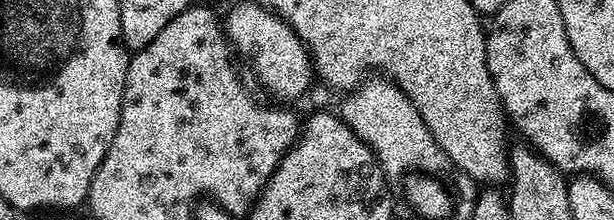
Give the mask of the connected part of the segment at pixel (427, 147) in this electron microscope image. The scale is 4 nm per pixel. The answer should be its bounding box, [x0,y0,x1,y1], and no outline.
[339,76,450,180]

